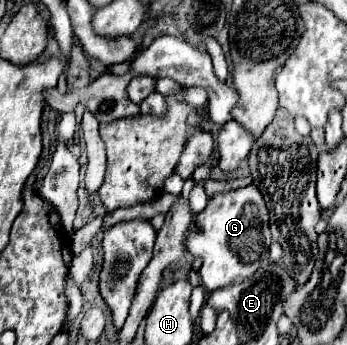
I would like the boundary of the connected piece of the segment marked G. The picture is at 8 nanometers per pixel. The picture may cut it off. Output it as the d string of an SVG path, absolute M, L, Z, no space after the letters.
M253 184L213 194L205 206L205 210L195 218L195 226L187 236L187 250L201 258L201 284L207 292L239 284L241 280L249 278L261 264L269 258L269 210L263 202L261 192Z

